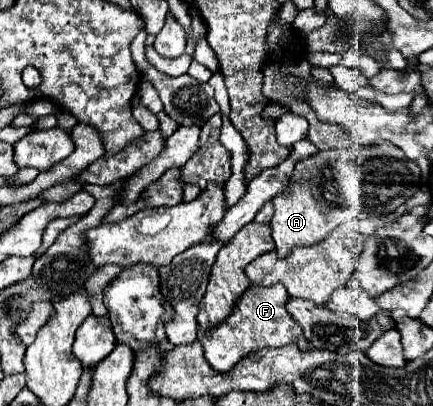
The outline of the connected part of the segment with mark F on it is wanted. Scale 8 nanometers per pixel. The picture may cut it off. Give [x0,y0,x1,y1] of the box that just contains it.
[198,285,314,373]

